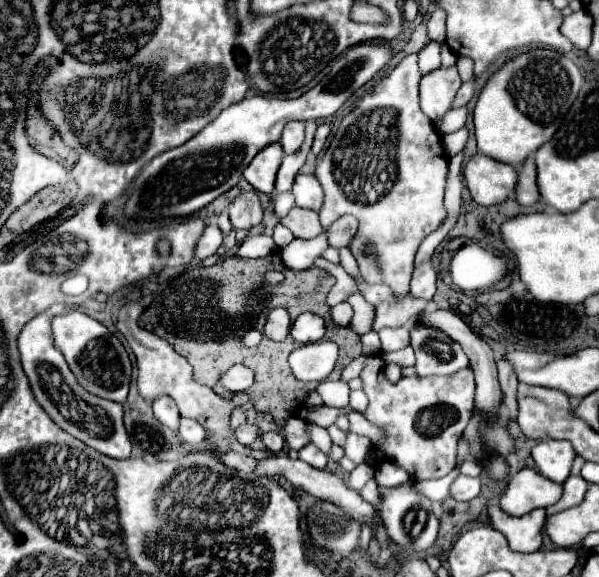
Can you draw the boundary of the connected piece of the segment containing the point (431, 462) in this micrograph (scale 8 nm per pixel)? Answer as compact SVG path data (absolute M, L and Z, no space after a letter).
M371 355L365 361L365 367L361 371L363 391L369 397L369 407L365 411L365 417L383 431L383 437L375 445L375 449L381 453L383 459L389 459L397 467L405 469L413 481L425 481L425 479L441 479L455 467L457 457L457 439L467 427L471 415L473 415L473 393L475 393L475 381L473 371L467 367L463 371L457 371L453 375L443 377L401 377L397 383L391 383L385 377L385 361L379 355Z

